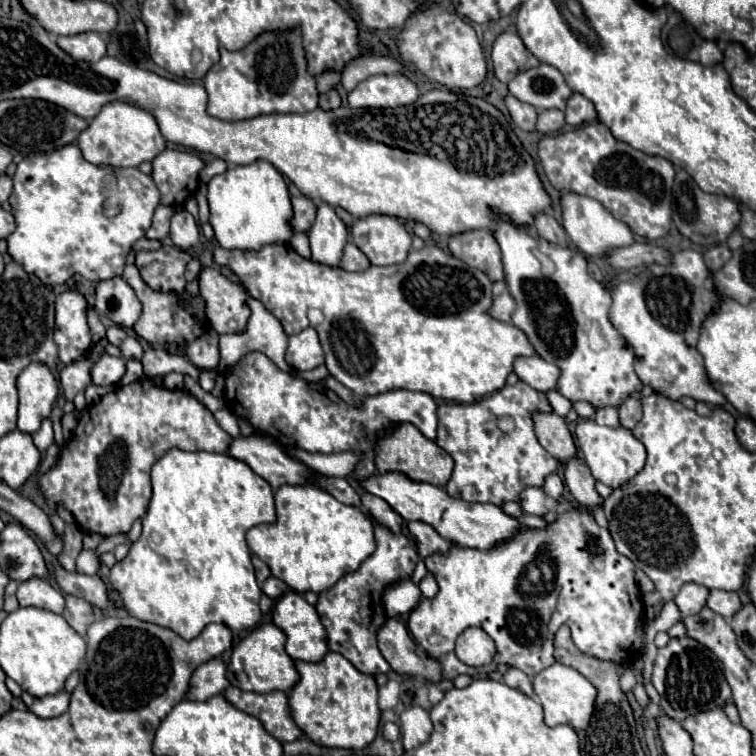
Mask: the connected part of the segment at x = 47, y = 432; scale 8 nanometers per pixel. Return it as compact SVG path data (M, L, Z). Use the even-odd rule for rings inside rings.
M51 417L43 419L39 431L33 433L33 443L39 451L45 451L53 443L53 419Z

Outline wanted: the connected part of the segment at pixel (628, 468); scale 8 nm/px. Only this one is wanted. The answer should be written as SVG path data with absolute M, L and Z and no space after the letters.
M587 419L587 421L579 421L577 423L575 435L577 435L579 449L583 453L583 459L585 459L587 467L591 469L593 477L597 481L613 487L613 489L625 485L645 465L647 453L643 449L643 443L635 441L635 437L633 437L633 433L629 429L623 429L623 427L619 427L619 429L607 429L607 427L595 425L595 421Z

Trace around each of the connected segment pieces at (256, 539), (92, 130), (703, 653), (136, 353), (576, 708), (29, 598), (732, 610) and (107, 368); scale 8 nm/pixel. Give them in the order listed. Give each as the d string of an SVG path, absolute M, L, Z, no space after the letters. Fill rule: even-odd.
M283 485L275 493L275 507L277 507L277 521L271 525L251 527L247 531L247 545L263 563L269 565L273 575L285 581L293 591L299 593L327 591L343 575L355 573L361 567L361 563L375 553L371 519L367 519L367 515L361 509L335 501L335 497L331 497L331 493L323 489L303 487L303 485Z
M107 103L91 125L77 139L83 157L93 165L109 167L139 167L143 161L153 161L163 149L165 139L159 133L155 117L131 103Z
M691 637L671 639L667 647L659 649L653 667L653 685L661 695L663 711L677 721L685 721L701 711L717 707L721 709L731 699L731 689L723 677L721 661L715 657L715 653Z
M128 339L126 346L120 345L120 351L123 353L123 357L129 359L129 357L135 357L135 359L141 359L144 354L144 350L137 339Z
M553 663L551 667L543 669L541 673L537 673L533 677L533 689L539 697L539 703L543 705L545 723L549 727L569 725L575 731L579 731L579 729L585 729L589 725L593 705L595 705L595 697L597 697L597 689L579 671L575 671L567 665L561 665L561 663Z
M33 577L29 581L19 583L17 597L19 597L19 605L21 607L29 607L31 605L31 607L53 611L57 615L61 615L63 609L65 609L63 595L49 581L39 579L39 577Z
M713 589L709 599L707 599L707 607L715 613L719 613L725 619L731 619L743 605L737 593L727 593L727 591L717 591Z
M103 353L91 369L91 383L93 385L115 385L121 381L123 375L125 375L125 361Z

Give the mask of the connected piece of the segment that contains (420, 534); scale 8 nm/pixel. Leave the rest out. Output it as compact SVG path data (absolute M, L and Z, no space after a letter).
M411 521L409 531L415 539L415 547L417 547L417 553L419 553L421 559L425 559L433 553L447 553L451 549L451 543L447 539L439 537L439 533L427 523Z

